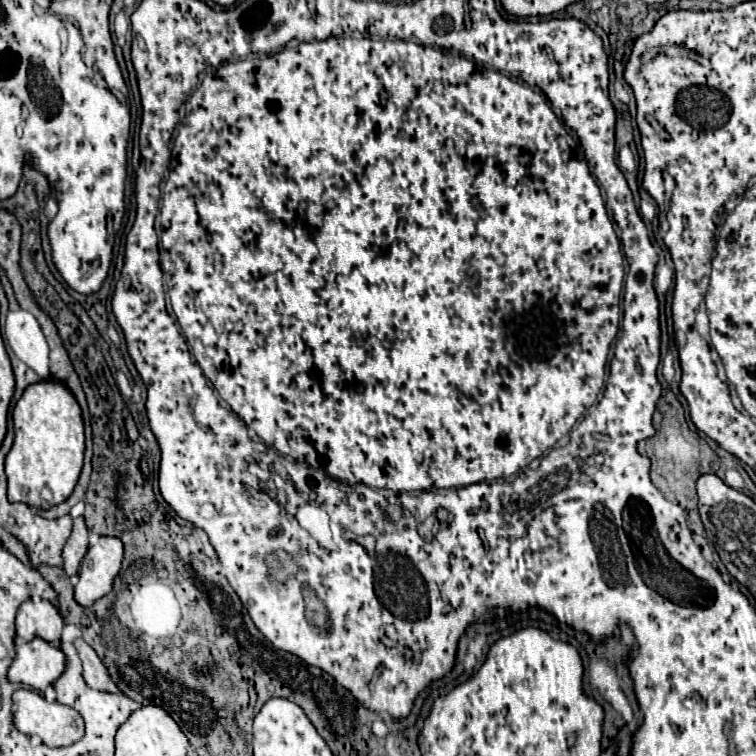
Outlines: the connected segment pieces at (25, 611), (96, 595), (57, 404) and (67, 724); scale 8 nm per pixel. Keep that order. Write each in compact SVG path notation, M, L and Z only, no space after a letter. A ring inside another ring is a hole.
M24 601L16 615L16 635L24 641L40 637L48 643L58 643L64 621L50 601Z
M98 537L88 547L82 565L80 579L74 587L74 599L82 607L90 607L112 589L112 581L120 571L122 541L116 537Z
M40 381L36 385L30 385L22 399L14 407L14 445L6 457L6 477L8 477L8 499L12 503L26 503L28 507L36 507L42 511L48 511L60 503L64 503L82 473L82 459L84 459L84 425L82 425L82 413L76 405L76 399L64 385L58 381ZM48 489L48 501L42 499L42 493Z
M18 689L12 695L14 701L14 727L20 733L26 735L38 735L44 745L48 747L66 747L82 739L84 735L84 719L76 709L60 705L60 703L48 703L42 695L38 695L32 689Z

